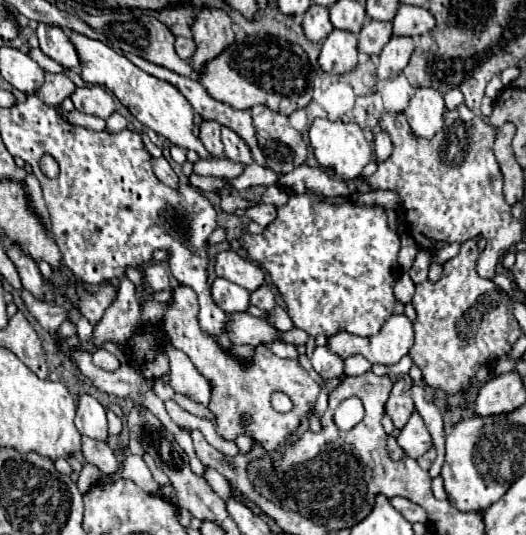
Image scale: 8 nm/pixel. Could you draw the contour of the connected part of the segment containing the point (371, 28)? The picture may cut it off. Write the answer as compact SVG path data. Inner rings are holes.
M368 19L358 33L358 51L366 55L378 55L392 37L392 23Z

